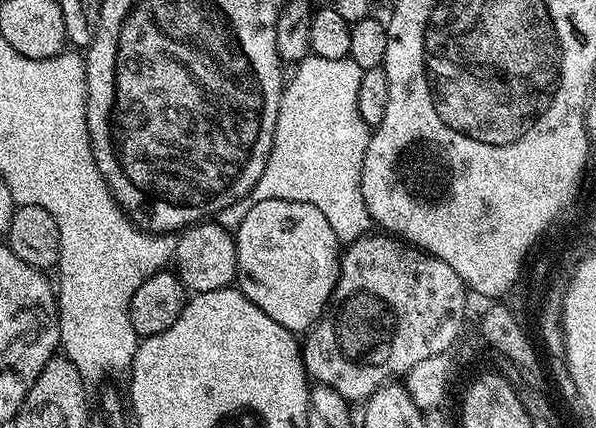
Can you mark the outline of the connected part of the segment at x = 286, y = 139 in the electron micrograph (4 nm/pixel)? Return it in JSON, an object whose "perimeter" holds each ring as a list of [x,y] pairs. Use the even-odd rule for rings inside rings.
{"perimeter":[[[311,53],[305,55],[293,71],[294,76],[291,79],[289,76],[282,88],[274,140],[264,173],[248,198],[238,199],[220,212],[220,222],[227,229],[237,229],[240,221],[248,217],[251,203],[269,199],[304,201],[316,205],[316,209],[328,217],[328,225],[332,225],[339,244],[349,245],[372,227],[368,205],[364,205],[364,193],[360,189],[364,153],[372,134],[357,109],[363,70],[349,57],[328,61],[328,57]]]}

